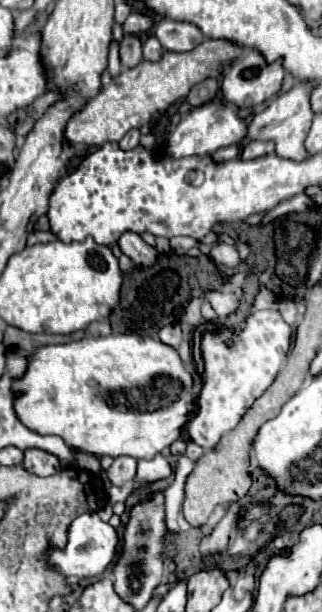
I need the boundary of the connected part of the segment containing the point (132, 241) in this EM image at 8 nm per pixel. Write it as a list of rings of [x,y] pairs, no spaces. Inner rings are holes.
[[[123,232],[119,238],[119,248],[123,254],[127,254],[135,264],[143,264],[143,262],[155,262],[157,258],[157,250],[149,244],[143,242],[143,238],[135,232]]]

